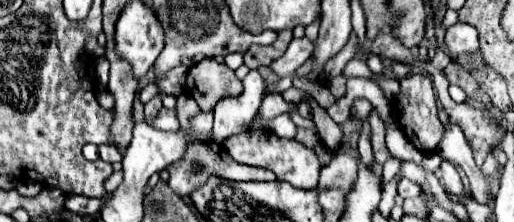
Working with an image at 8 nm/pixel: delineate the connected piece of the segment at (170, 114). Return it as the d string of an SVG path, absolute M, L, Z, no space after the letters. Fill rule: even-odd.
M160 109L158 117L154 119L154 127L156 129L162 129L162 131L176 131L180 129L180 123L178 123L178 117L176 117L176 109Z

